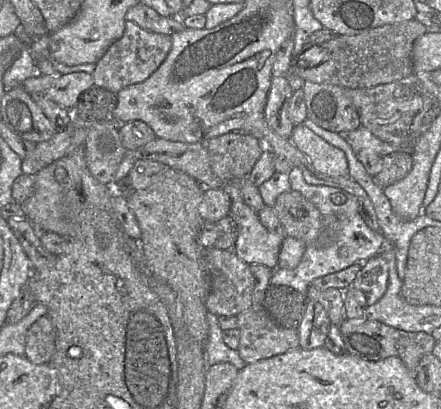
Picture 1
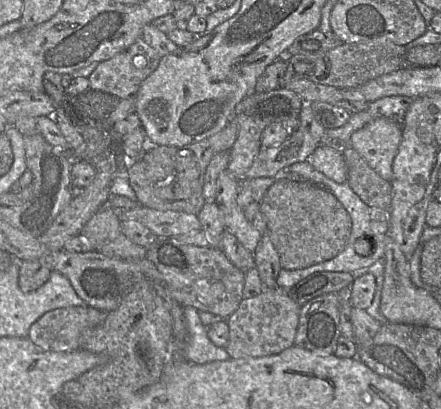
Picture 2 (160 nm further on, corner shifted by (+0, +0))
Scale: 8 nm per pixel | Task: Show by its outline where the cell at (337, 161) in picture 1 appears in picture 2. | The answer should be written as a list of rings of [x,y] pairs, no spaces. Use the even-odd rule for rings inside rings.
[[[322,143],[309,158],[312,166],[337,183],[347,183],[348,168],[343,149],[337,143]]]

